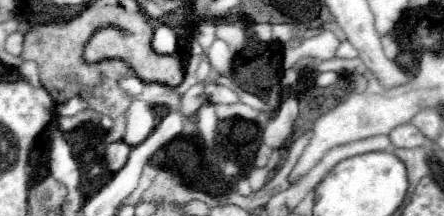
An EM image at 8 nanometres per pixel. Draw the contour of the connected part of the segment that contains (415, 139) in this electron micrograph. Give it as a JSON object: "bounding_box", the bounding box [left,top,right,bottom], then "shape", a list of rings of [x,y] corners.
{"bounding_box":[390,125,426,147],"shape":[[[400,125],[390,133],[390,141],[394,147],[420,147],[426,137],[414,125]]]}

